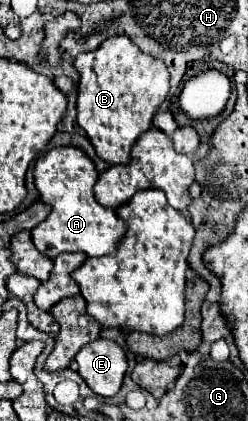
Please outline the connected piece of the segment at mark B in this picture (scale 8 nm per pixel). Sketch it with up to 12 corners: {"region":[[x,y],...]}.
{"region":[[123,35],[79,53],[79,127],[127,163],[169,93]]}

